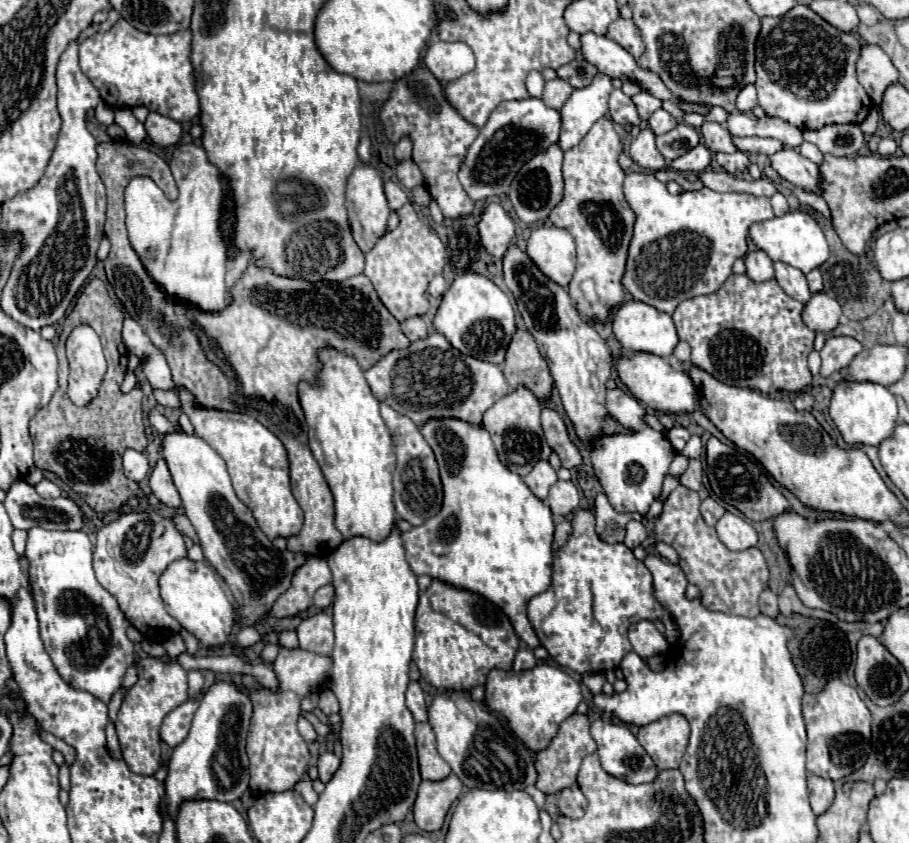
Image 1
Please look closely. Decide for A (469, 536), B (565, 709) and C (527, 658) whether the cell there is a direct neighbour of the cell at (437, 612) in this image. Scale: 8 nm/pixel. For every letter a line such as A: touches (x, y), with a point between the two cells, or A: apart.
A: touches (487, 600)
B: touches (492, 670)
C: touches (514, 656)

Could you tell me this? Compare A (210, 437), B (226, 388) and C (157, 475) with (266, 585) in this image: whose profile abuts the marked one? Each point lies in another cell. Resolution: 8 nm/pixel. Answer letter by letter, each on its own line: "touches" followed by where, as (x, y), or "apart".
A: touches (232, 486)
B: touches (296, 552)
C: touches (173, 481)

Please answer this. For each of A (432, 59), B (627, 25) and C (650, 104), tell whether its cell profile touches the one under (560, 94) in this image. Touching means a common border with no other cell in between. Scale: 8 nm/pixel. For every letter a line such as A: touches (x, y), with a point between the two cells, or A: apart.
A: apart
B: apart
C: apart

